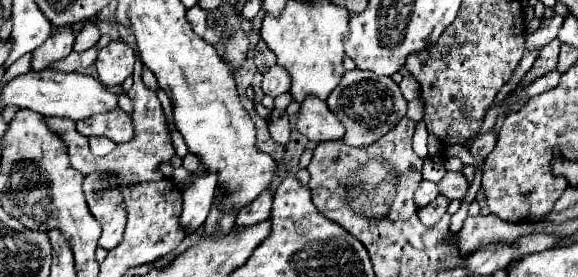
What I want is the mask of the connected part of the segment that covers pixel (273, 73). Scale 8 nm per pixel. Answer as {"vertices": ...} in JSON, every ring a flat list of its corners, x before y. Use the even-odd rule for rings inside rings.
{"vertices":[[279,65,271,67,271,71,267,71,263,75,263,83,261,83,261,89,265,95,271,95,271,97,277,97,277,95,283,95,289,91,289,75,285,75,287,71]]}

